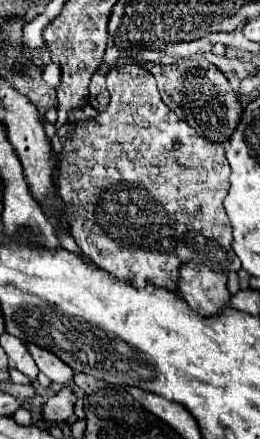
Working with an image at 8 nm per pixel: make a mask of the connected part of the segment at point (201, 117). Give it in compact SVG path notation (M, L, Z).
M179 60L169 66L153 66L153 76L157 78L157 88L167 102L167 106L187 124L191 124L197 134L213 140L227 142L237 128L243 106L233 92L229 80L207 60Z

